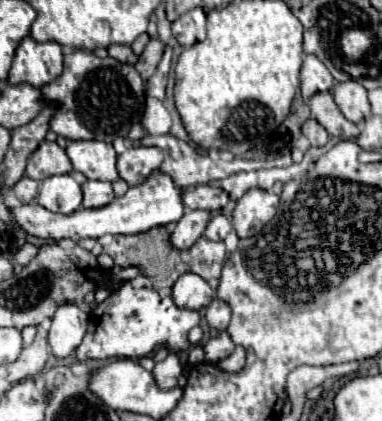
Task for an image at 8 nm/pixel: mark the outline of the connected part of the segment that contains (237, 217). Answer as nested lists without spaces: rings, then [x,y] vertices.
[[[250,188],[234,208],[234,230],[240,238],[250,238],[258,234],[276,214],[278,196],[262,188]]]

